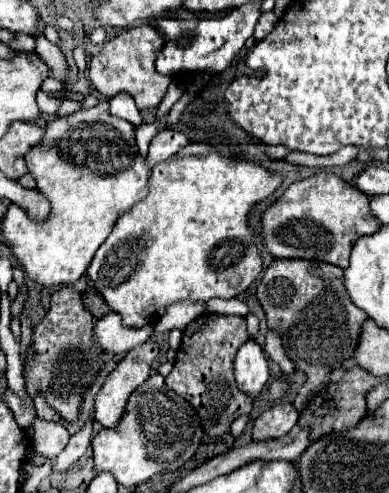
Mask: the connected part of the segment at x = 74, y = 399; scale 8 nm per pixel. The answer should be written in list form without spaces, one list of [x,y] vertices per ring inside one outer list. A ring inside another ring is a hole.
[[[64,286],[52,294],[52,306],[48,316],[34,328],[34,362],[24,366],[28,394],[34,396],[40,390],[46,402],[66,420],[74,422],[78,416],[78,404],[82,392],[92,384],[100,370],[102,352],[92,344],[92,314],[82,306],[82,298],[76,290]]]

